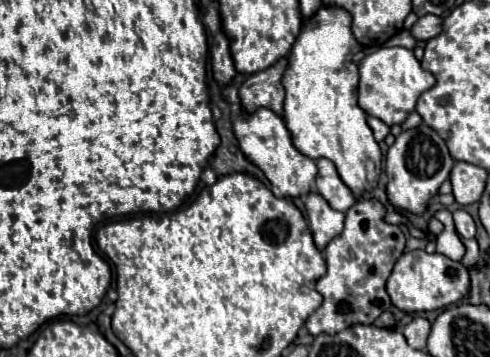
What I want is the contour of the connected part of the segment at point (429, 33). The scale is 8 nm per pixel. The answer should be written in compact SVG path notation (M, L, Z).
M422 16L412 26L410 32L416 40L430 40L442 32L442 18L440 16Z

